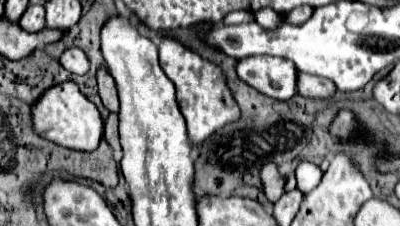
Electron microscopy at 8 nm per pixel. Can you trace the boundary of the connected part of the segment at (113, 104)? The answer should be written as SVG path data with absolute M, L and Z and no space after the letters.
M103 64L103 68L99 68L97 72L97 86L99 86L99 96L105 104L107 110L111 112L119 112L119 100L117 100L117 88L115 88L115 80L113 76L107 72L107 66Z

